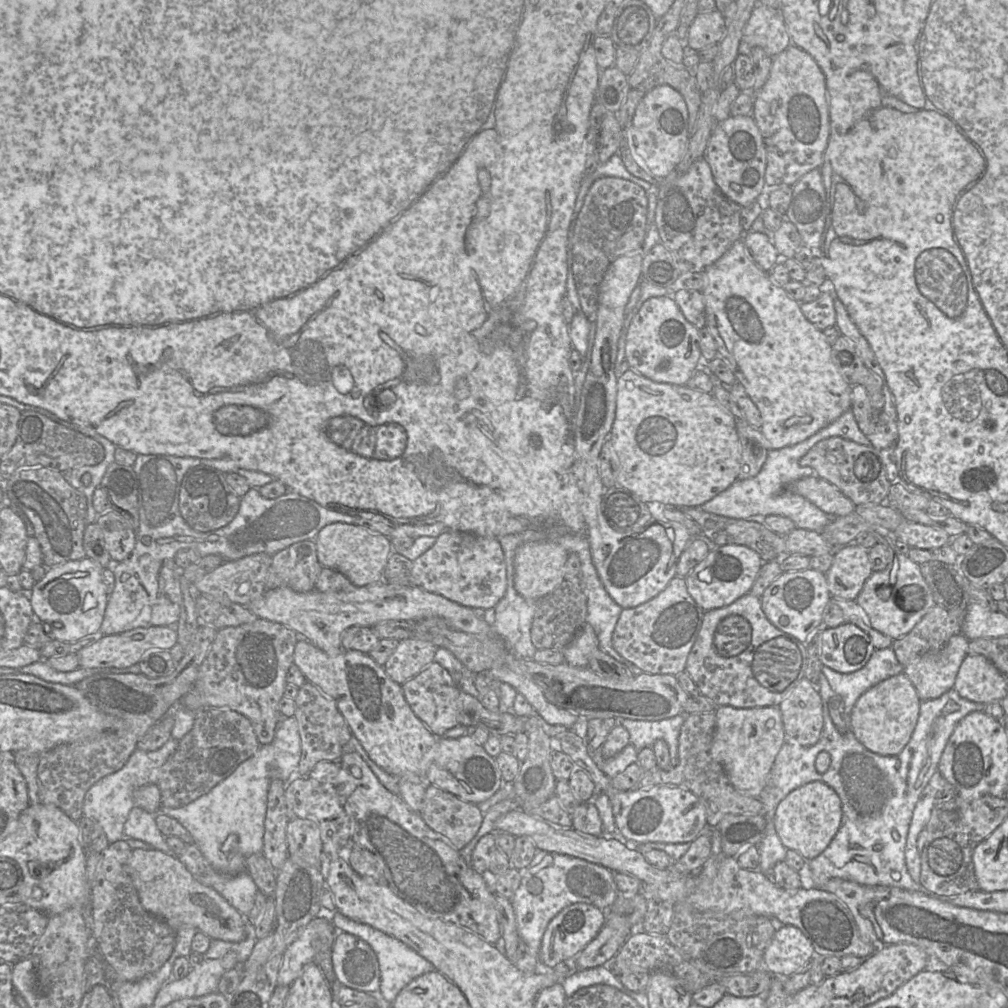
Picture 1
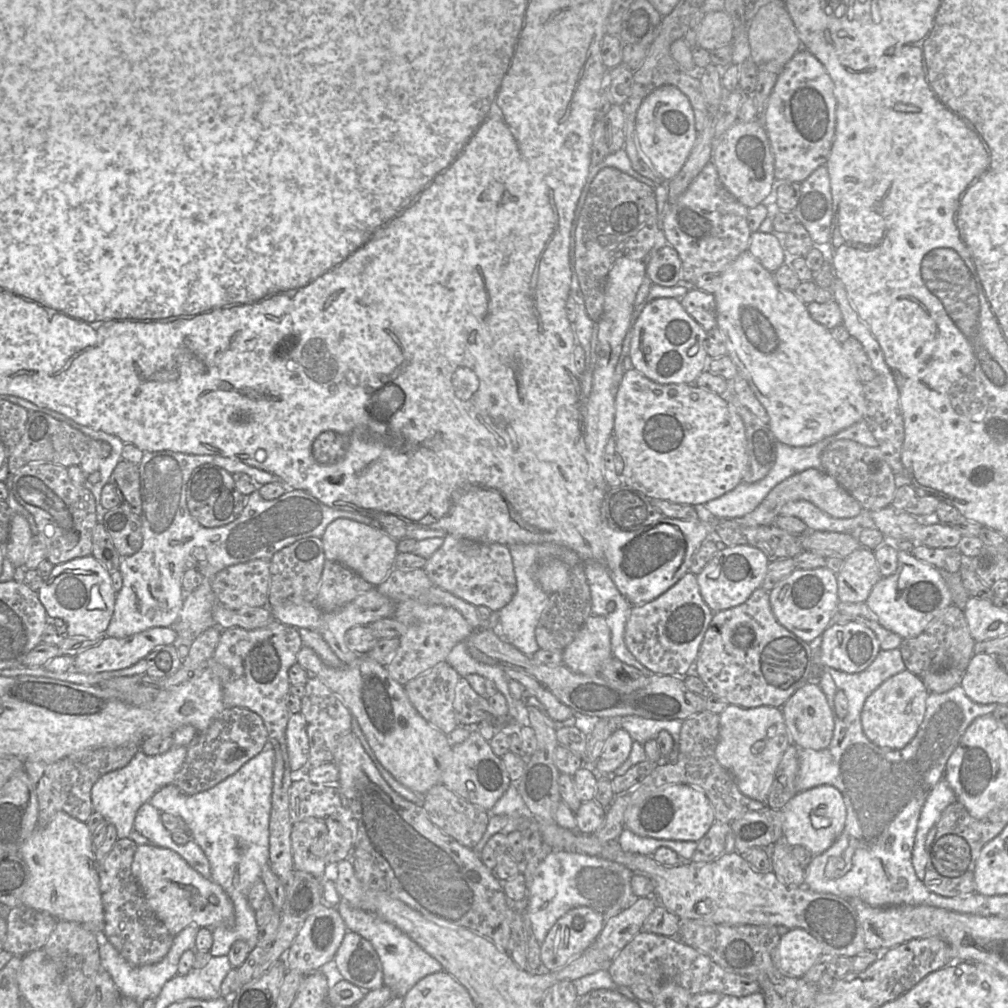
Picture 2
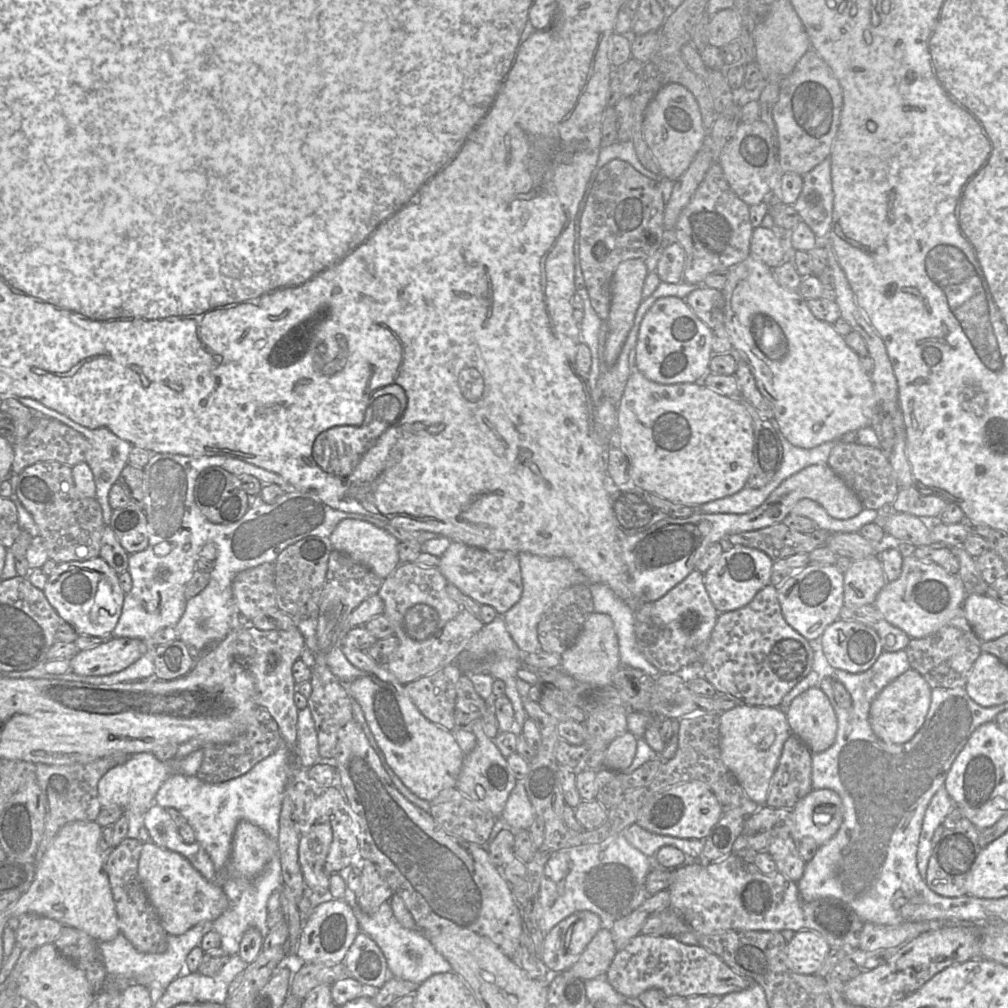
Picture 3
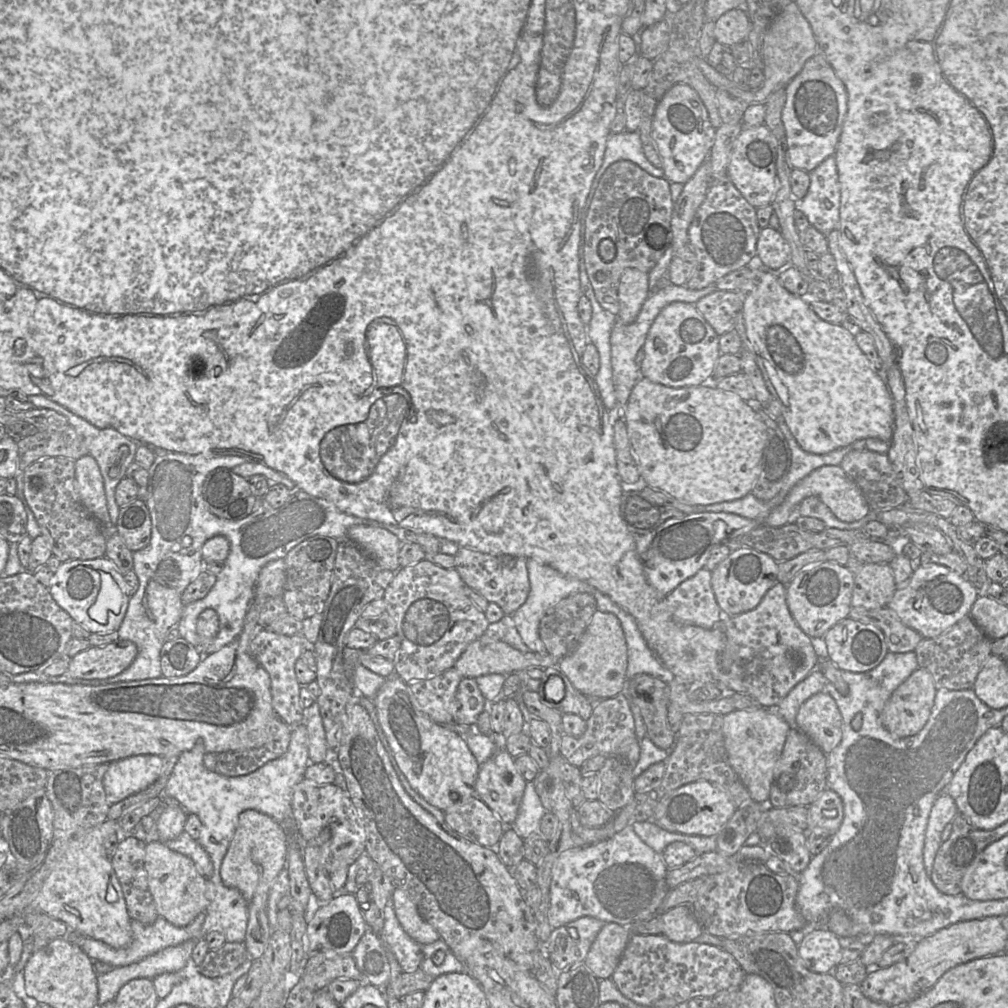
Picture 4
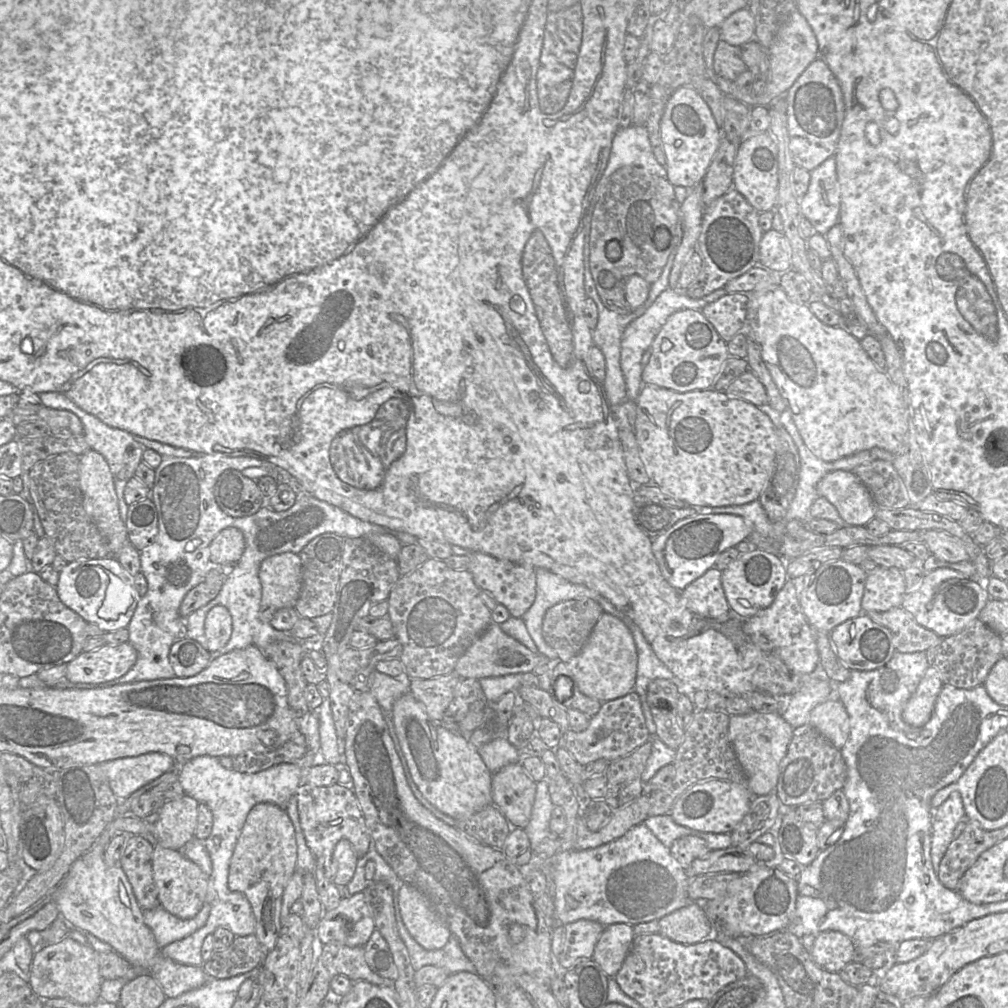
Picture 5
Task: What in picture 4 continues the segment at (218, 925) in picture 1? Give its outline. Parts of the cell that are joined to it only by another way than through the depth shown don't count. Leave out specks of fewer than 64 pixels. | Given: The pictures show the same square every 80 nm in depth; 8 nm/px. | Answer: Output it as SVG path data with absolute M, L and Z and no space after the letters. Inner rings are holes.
M153 841L146 844L145 869L159 917L174 926L185 927L207 910L207 879L199 873L190 858L169 849L162 842Z

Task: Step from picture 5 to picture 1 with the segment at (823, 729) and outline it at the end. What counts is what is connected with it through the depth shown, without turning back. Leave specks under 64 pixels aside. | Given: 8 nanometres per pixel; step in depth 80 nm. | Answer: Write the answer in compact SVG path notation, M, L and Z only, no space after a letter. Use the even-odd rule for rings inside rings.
M804 677L779 704L784 731L787 738L796 740L800 745L810 747L816 744L823 729L823 703L813 685Z

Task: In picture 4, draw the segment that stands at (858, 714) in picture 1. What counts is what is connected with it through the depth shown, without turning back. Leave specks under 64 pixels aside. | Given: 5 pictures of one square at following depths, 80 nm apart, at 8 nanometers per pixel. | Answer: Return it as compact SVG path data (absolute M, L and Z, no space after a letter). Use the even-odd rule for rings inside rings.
M918 668L890 696L880 713L882 725L899 738L916 735L930 717L936 692L931 673Z

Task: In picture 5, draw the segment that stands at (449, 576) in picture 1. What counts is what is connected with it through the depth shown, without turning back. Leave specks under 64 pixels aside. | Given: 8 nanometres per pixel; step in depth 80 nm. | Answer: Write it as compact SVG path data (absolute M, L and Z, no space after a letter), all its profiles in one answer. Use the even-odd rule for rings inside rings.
M471 551L468 556L468 571L472 574L475 584L491 595L497 603L504 605L511 616L522 617L536 597L535 568L527 564L501 560L479 551Z

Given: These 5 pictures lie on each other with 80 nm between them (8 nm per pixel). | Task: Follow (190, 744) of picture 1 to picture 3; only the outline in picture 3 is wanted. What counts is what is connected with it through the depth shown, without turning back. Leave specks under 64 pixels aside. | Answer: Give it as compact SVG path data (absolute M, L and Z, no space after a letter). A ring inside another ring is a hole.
M257 706L246 717L245 730L232 742L226 744L207 744L202 747L203 760L196 776L211 784L229 781L244 775L258 762L267 758L282 744L282 737L276 721L269 712Z

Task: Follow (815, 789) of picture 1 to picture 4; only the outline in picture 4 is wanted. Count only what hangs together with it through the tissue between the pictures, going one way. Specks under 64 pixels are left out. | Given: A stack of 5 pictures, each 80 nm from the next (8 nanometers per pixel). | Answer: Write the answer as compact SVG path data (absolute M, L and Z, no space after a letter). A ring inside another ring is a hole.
M826 789L808 806L807 829L820 835L834 835L844 818L841 797L833 790Z

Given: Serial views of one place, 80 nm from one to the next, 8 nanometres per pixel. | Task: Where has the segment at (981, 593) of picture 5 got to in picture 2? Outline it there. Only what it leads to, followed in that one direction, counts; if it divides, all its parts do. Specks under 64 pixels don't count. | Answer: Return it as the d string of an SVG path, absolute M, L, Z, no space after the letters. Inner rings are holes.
M897 550L897 569L888 576L882 577L872 588L865 604L878 618L879 623L886 629L904 638L912 638L921 634L933 618L943 609L952 605L951 593L934 566L916 559L912 554Z

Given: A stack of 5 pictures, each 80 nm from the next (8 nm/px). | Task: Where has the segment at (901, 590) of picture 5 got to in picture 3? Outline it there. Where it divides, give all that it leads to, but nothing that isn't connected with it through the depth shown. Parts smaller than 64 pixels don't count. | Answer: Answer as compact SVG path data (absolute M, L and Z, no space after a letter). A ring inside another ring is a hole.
M877 556L853 561L843 575L843 600L847 606L873 605L877 595L887 583Z

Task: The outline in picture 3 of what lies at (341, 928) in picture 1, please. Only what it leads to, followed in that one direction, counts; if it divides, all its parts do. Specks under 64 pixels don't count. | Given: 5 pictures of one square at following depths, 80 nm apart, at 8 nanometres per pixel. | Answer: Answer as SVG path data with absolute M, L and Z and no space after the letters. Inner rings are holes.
M347 890L345 900L353 910L360 931L367 934L382 951L391 977L420 984L434 974L452 971L450 963L436 951L421 930L406 929L397 921L388 901L383 902L374 914L366 914L357 905L350 890Z

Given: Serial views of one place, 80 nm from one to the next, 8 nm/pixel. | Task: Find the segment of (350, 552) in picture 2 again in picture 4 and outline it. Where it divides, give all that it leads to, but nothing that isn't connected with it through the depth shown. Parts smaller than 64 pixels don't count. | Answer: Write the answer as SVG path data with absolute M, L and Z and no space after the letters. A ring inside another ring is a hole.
M354 525L348 529L347 539L371 555L386 570L400 568L401 541L391 532L376 526Z

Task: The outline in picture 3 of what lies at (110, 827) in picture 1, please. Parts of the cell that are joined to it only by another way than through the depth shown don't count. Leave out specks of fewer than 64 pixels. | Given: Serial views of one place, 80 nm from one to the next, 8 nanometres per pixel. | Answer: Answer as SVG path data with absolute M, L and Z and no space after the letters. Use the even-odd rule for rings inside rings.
M197 750L180 760L159 761L151 752L141 752L130 756L127 762L106 772L98 782L98 798L102 808L119 806L128 819L127 837L138 839L139 830L144 825L144 815L154 803L161 785L174 774L194 776L203 760L203 750Z

